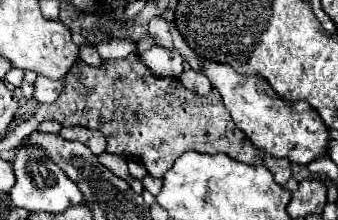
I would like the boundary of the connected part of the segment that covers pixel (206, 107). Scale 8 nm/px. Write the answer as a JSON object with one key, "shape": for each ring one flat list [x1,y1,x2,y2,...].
{"shape":[[130,53,124,59,110,59,104,61,102,65,94,67,88,65,84,61,78,61,72,71,64,77,64,89,60,93,60,97,54,103,44,103,40,105,40,111,36,113,38,121,44,119,54,119,58,123,62,123,64,127,68,125,80,125,80,127,88,127,88,129,96,129,102,131,108,139,108,153,116,153,116,155,126,155,126,157,138,157,142,159,146,171,152,177,162,179,164,173,172,167,172,163,186,151,198,151,198,153,208,153,208,155,216,155,216,153,226,153,228,157,236,159,236,161,244,161,250,165,264,165,266,169,270,169,270,173,274,175,274,181,284,187,288,183,288,179,292,177,292,169,290,169,290,161,288,159,276,159,270,155,262,155,260,149,256,149,248,137,232,125,232,117,230,113,224,109,224,103,218,95,218,91,210,91,206,97,194,95,190,91,184,89,184,85,180,83,180,79,170,79,170,77,156,77,146,63,138,57,138,53]]}

